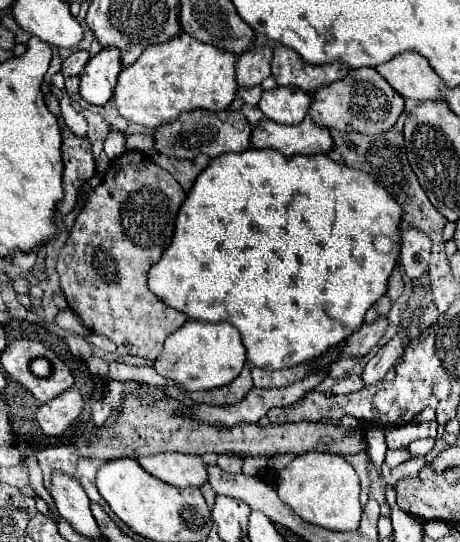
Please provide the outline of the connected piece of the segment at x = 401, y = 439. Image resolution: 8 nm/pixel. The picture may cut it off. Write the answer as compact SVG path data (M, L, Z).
M436 421L390 427L390 431L386 431L386 445L388 449L404 449L410 441L418 437L436 437L436 427L438 427Z

